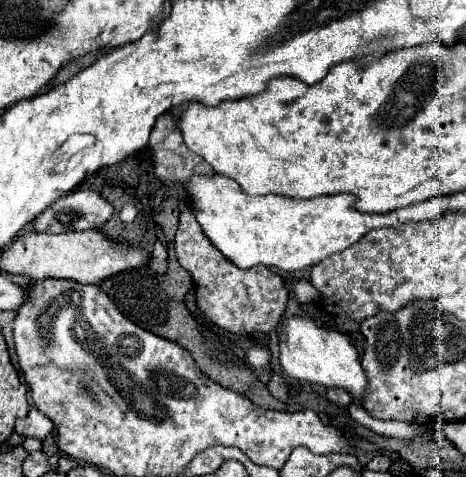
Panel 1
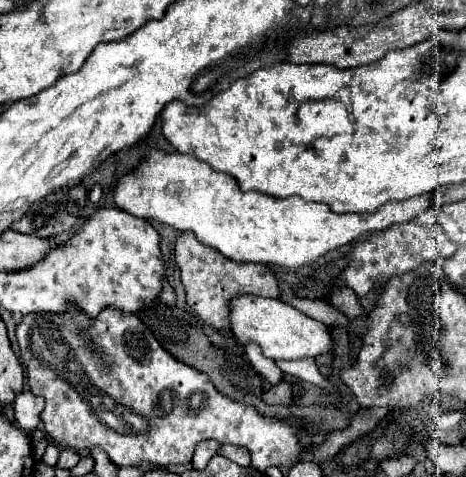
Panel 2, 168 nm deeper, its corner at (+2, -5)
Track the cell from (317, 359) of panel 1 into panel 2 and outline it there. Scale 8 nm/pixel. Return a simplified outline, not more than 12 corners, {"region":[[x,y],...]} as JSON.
{"region":[[280,299],[230,301],[236,343],[270,359],[332,349],[324,323]]}

